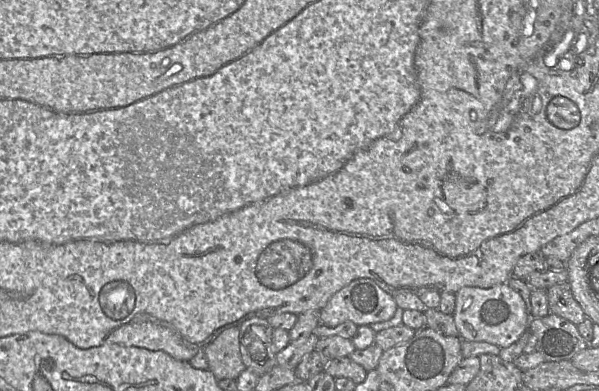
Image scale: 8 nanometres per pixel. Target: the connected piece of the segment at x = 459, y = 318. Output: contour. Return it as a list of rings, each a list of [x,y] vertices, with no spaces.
[[[507,283],[491,288],[463,287],[456,292],[455,324],[459,337],[467,341],[483,341],[506,348],[529,329],[531,314],[521,295]]]

